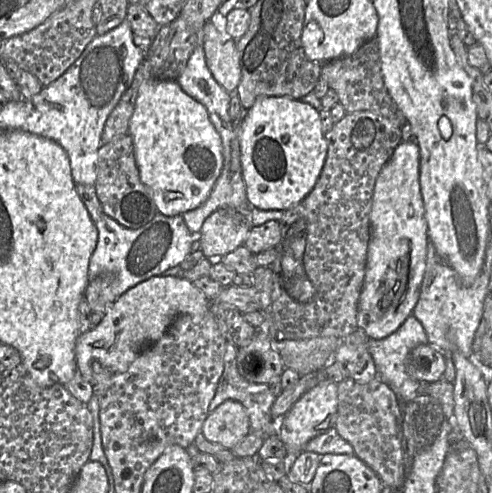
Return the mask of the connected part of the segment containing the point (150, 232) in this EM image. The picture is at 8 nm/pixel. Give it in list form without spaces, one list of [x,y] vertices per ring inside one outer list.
[[[75,184],[75,187],[98,230],[97,245],[89,262],[89,280],[105,272],[113,273],[116,296],[119,297],[134,285],[178,266],[190,252],[192,236],[181,215],[165,216],[157,213],[150,222],[138,229],[126,228],[105,214],[94,185]]]

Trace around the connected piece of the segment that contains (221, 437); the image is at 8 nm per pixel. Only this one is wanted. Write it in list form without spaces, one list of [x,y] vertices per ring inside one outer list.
[[[226,400],[206,417],[201,433],[224,448],[233,449],[250,432],[249,416],[238,401]]]

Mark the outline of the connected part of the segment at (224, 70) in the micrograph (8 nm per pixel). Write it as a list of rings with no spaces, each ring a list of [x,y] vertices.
[[[208,21],[204,26],[202,47],[214,79],[229,93],[235,90],[241,78],[236,41],[228,35],[222,35],[216,26]]]

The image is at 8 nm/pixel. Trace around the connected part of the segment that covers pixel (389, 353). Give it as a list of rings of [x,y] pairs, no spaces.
[[[410,315],[405,322],[391,335],[379,339],[368,339],[367,346],[375,362],[377,377],[387,384],[401,403],[407,403],[418,395],[420,382],[413,379],[406,370],[406,359],[412,349],[419,345],[428,344],[426,332],[421,322]]]

